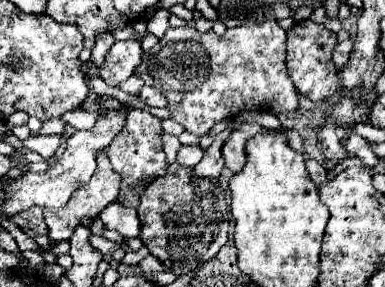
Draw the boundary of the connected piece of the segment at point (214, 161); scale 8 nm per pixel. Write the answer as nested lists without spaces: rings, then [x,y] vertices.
[[[227,128],[227,130],[223,130],[221,134],[215,136],[213,144],[205,150],[203,160],[193,168],[193,176],[195,176],[195,180],[199,180],[199,178],[209,178],[211,184],[217,182],[217,178],[219,178],[219,174],[221,174],[221,170],[223,170],[221,146],[223,146],[223,142],[227,140],[227,134],[231,134],[231,132],[233,132],[233,128]]]

